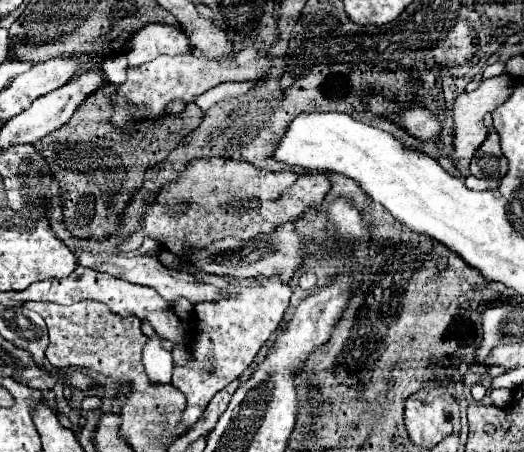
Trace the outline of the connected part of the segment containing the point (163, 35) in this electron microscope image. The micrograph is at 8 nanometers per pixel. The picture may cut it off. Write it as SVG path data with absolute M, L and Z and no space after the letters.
M146 24L130 37L128 66L138 66L154 60L160 54L190 52L192 44L180 28L166 24Z

